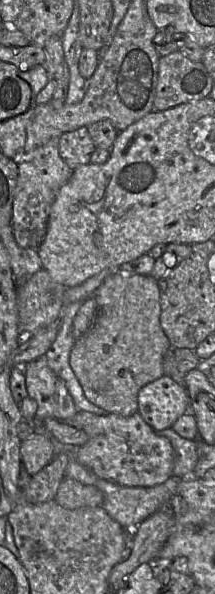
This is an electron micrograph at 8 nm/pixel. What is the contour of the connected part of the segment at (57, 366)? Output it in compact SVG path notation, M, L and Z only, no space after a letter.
M74 302L63 307L60 313L61 328L53 344L44 356L47 358L49 367L65 383L78 411L87 411L102 415L106 412L86 398L70 365L70 352L76 341L72 335L72 325L82 303Z

